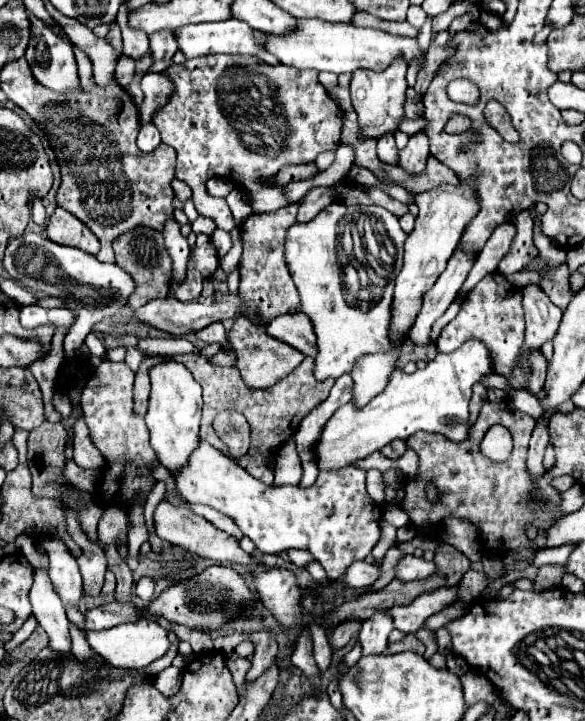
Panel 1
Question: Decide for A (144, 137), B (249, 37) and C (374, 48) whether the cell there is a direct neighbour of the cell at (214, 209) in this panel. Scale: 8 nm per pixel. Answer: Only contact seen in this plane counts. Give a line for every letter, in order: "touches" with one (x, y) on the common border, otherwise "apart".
A: touches (158, 131)
B: touches (236, 55)
C: touches (299, 68)

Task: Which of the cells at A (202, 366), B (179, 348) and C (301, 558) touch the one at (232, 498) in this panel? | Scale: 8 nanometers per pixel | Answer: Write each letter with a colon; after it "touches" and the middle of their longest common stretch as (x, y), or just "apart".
A: touches (251, 474)
B: apart
C: touches (301, 549)

